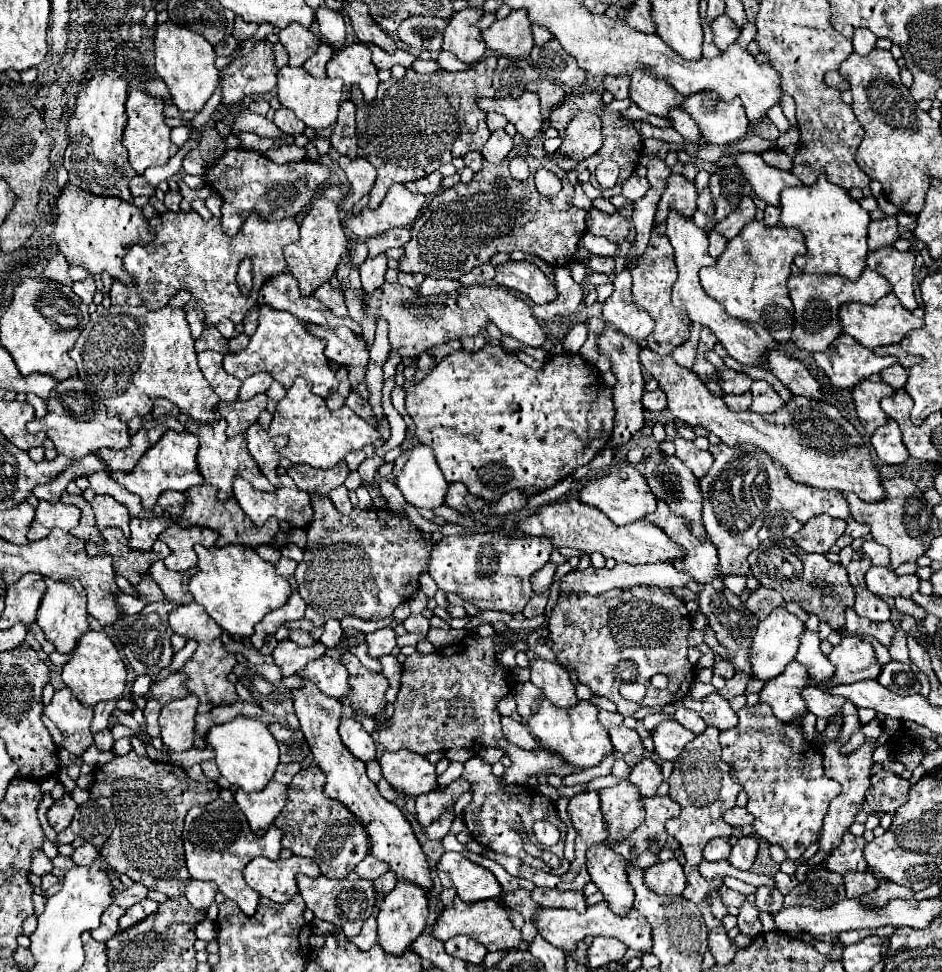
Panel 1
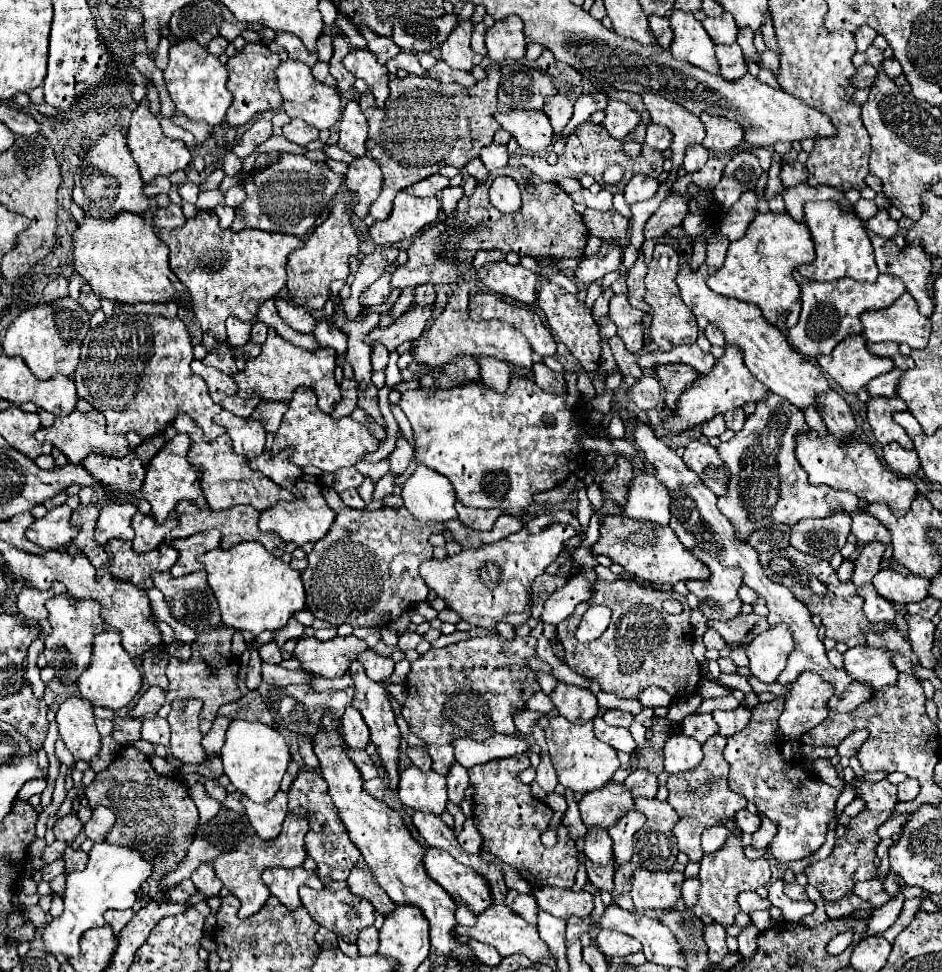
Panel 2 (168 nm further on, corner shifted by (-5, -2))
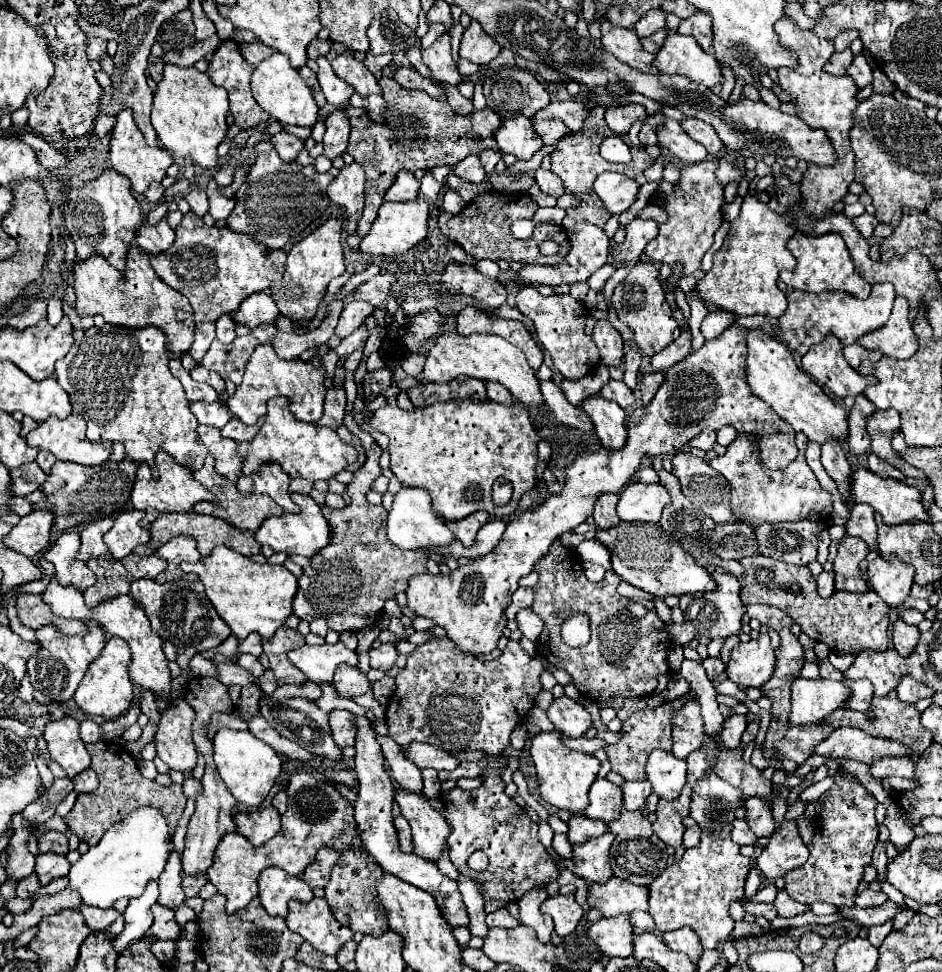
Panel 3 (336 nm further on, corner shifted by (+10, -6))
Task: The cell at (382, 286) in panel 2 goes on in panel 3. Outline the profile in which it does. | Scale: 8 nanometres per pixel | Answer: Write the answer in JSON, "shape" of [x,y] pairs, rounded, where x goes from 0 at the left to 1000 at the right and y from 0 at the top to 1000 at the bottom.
{"shape":[[[369,308],[369,312],[365,314],[363,318],[363,324],[361,324],[361,330],[357,334],[357,347],[359,349],[365,349],[369,347],[374,341],[378,341],[386,328],[397,320],[395,314],[391,314],[389,310],[376,310],[376,308]]]}

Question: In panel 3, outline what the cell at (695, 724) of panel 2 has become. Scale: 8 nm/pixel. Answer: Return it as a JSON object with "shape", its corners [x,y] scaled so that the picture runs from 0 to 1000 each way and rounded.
{"shape":[[[730,721],[715,738],[713,760],[713,775],[720,781],[728,781],[735,773],[739,773],[745,766],[745,736],[743,725],[739,721]]]}

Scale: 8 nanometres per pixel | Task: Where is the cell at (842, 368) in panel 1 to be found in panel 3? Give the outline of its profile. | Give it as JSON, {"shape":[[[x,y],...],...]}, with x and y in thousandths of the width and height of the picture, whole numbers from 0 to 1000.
{"shape":[[[879,345],[873,353],[864,355],[851,367],[851,380],[866,394],[881,400],[881,404],[887,408],[900,408],[900,406],[909,408],[921,396],[930,394],[928,386],[915,388],[896,371],[894,353],[887,349],[887,345]]]}

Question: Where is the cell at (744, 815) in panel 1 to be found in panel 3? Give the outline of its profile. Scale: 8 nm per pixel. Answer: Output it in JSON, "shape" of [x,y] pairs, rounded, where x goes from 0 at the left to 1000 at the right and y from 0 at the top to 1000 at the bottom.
{"shape":[[[783,843],[779,845],[779,853],[777,853],[777,865],[783,867],[783,869],[798,869],[803,867],[803,857],[798,857],[798,853],[794,851],[792,845]]]}

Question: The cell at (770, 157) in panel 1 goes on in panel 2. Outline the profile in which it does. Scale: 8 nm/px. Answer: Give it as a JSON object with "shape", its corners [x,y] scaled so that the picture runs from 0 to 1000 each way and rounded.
{"shape":[[[848,166],[831,168],[827,182],[829,182],[829,186],[831,186],[833,192],[840,192],[840,190],[846,190],[846,188],[850,188],[850,186],[857,184],[857,174],[855,174],[855,170],[848,168]]]}

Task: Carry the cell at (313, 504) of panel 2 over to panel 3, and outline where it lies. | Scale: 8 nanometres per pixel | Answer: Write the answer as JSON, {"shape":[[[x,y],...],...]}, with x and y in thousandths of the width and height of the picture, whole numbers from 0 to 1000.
{"shape":[[[309,507],[308,510],[310,515],[318,522],[318,528],[314,528],[314,530],[301,528],[297,532],[285,532],[280,536],[280,540],[270,548],[270,552],[276,561],[287,561],[291,569],[304,567],[306,571],[321,571],[325,575],[331,575],[340,565],[344,565],[348,561],[352,544],[331,511],[316,509],[316,507]]]}

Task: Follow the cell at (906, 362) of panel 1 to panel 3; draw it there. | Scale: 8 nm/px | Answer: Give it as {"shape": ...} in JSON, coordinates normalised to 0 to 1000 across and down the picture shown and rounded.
{"shape":[[[904,353],[904,355],[896,357],[896,369],[900,371],[900,376],[902,376],[904,380],[911,380],[911,376],[915,373],[915,369],[919,367],[917,363],[919,363],[919,359],[913,357],[911,353]]]}

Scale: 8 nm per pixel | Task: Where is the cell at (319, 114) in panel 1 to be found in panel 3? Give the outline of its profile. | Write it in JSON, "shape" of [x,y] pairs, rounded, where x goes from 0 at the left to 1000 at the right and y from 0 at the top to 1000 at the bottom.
{"shape":[[[289,55],[285,61],[276,63],[265,79],[265,92],[272,102],[272,106],[291,122],[301,129],[318,129],[318,131],[331,131],[338,122],[338,110],[333,104],[331,94],[327,87],[316,79],[316,73],[310,71],[306,57],[301,55]]]}

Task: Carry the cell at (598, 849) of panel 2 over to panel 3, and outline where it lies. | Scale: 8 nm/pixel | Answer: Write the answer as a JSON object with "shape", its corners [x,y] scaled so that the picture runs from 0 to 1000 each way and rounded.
{"shape":[[[607,838],[607,843],[603,845],[605,857],[603,857],[603,865],[605,867],[620,867],[628,861],[635,861],[639,857],[643,857],[643,847],[637,843],[624,843],[620,838]]]}

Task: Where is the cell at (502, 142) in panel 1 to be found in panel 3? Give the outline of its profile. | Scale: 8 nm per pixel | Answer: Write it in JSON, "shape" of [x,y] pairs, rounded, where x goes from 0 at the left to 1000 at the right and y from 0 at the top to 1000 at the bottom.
{"shape":[[[499,159],[495,164],[490,164],[484,172],[482,172],[482,180],[486,180],[493,186],[499,188],[512,188],[516,184],[514,172],[510,170],[510,164],[505,159]]]}

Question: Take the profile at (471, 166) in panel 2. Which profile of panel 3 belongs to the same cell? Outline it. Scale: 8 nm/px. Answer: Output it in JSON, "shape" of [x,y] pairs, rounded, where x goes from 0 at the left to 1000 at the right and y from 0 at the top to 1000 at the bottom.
{"shape":[[[478,178],[476,182],[473,182],[473,192],[476,194],[480,194],[480,197],[484,197],[495,209],[497,207],[503,207],[510,199],[520,199],[520,190],[518,192],[514,192],[514,190],[505,190],[505,188],[497,188],[497,186],[493,186],[493,184],[488,184],[488,182],[484,182],[482,178]]]}

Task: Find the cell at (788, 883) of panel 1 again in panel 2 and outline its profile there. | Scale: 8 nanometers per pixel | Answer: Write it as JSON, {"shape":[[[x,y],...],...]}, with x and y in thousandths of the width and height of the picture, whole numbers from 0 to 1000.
{"shape":[[[833,908],[833,921],[842,927],[857,927],[857,921],[855,921],[855,915],[848,910],[848,908]]]}

